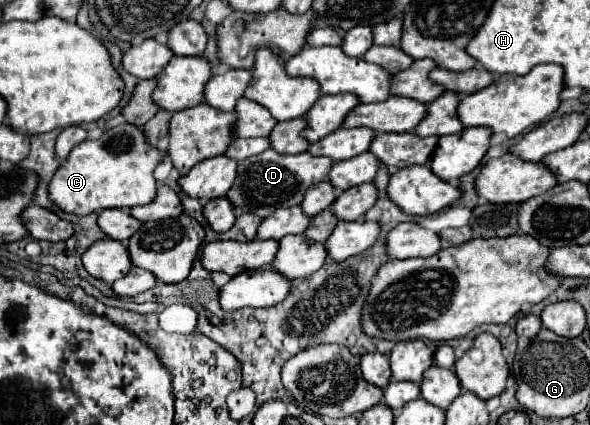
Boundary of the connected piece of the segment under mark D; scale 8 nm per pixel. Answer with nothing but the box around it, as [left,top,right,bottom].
[227,148,333,218]

